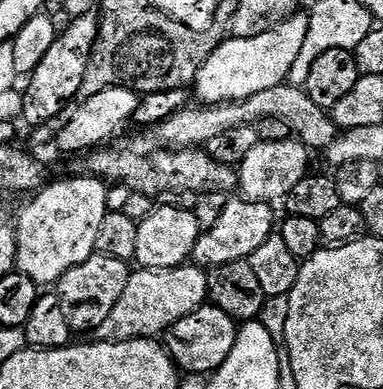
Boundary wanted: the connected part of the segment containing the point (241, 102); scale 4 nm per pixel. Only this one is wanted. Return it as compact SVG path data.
M281 85L274 89L262 89L262 93L254 93L254 97L239 99L233 103L200 105L195 109L177 112L155 128L156 139L164 149L200 149L207 145L213 137L219 137L235 127L251 127L263 119L277 119L289 126L291 134L309 149L326 149L338 136L338 128L331 114L325 108L314 105L303 87Z

